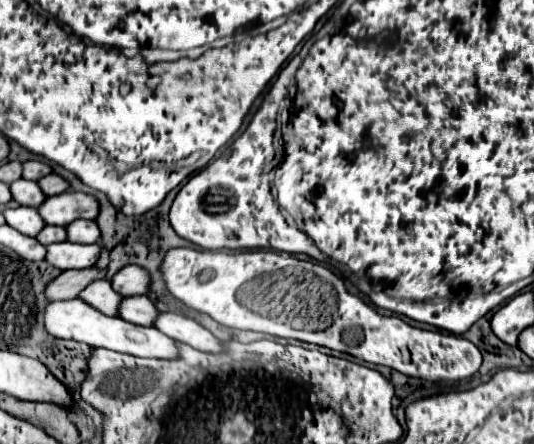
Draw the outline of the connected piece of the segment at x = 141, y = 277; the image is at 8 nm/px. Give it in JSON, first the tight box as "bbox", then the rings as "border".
{"bbox":[111,265,149,297],"border":[[[125,265],[113,275],[111,287],[123,297],[125,295],[143,295],[149,291],[149,275],[147,275],[147,271],[143,271],[137,265]]]}

